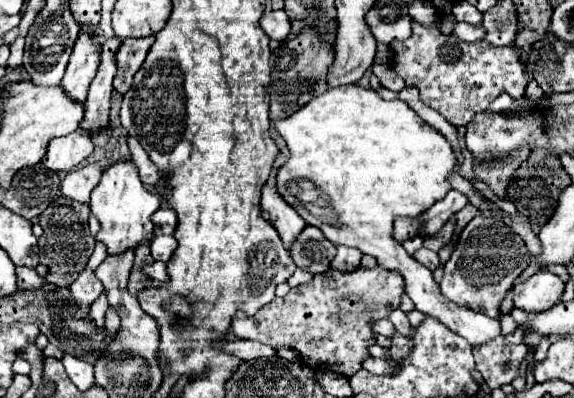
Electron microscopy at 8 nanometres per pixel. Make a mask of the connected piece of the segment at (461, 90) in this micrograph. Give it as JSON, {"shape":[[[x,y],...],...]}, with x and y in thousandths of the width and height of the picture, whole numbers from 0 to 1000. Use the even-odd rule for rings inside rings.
{"shape":[[[765,45],[737,65],[716,55],[716,95],[681,106],[685,171],[709,206],[733,231],[733,256],[761,276],[782,312],[814,317],[831,281],[841,281],[869,236],[883,231],[894,251],[911,246],[915,216],[922,206],[904,136],[890,116],[859,116],[841,106],[807,106],[796,90],[775,90],[765,75]]]}

